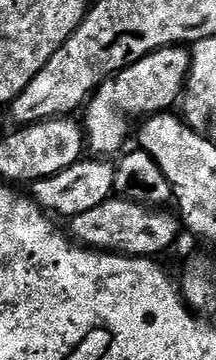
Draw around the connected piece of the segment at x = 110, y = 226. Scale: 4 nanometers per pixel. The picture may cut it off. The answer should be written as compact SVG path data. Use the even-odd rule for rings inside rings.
M112 196L101 207L93 211L81 211L81 215L70 218L69 233L78 244L88 249L110 251L128 257L151 257L163 253L179 237L181 221L174 212L166 213L163 207L148 207L135 201L125 201L122 197Z

